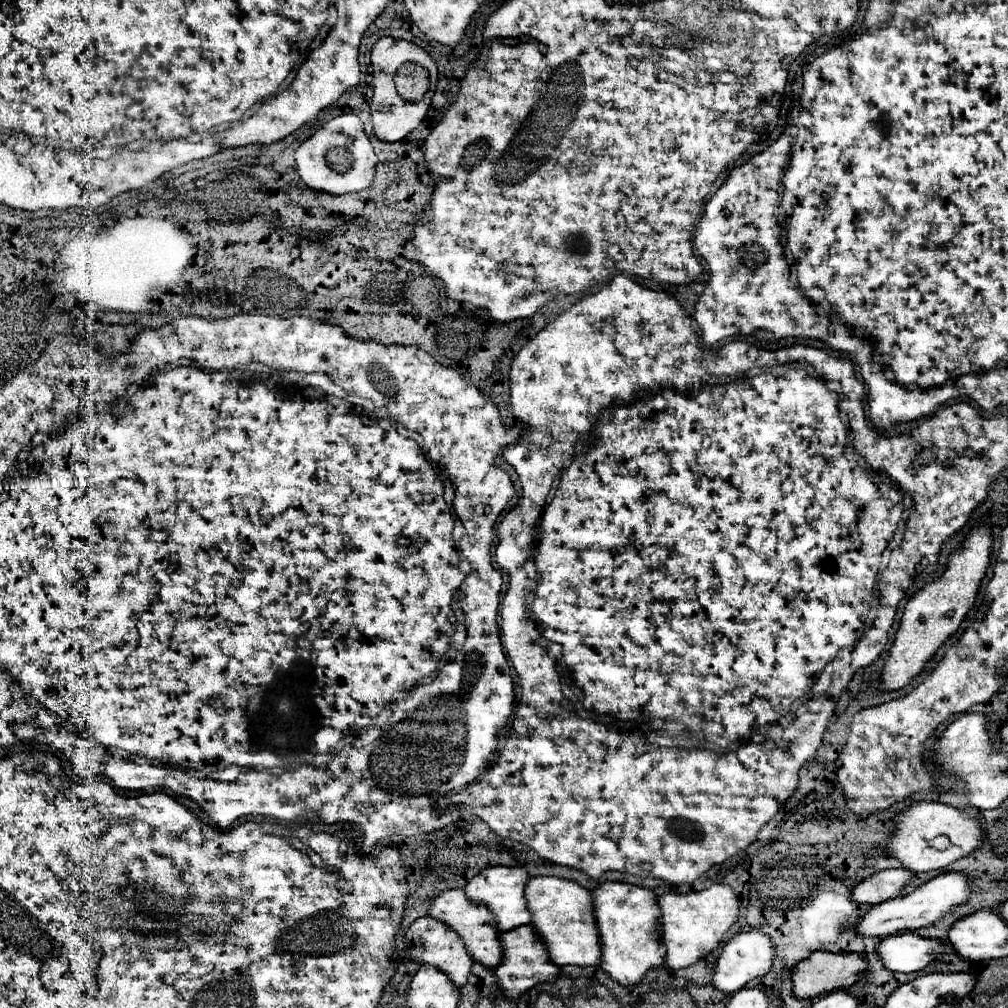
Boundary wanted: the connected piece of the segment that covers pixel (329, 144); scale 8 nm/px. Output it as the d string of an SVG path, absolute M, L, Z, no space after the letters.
M347 113L327 121L313 137L301 143L301 147L295 151L295 163L297 163L297 173L301 175L307 187L331 195L343 195L343 193L363 191L373 183L377 157L363 131L361 119L355 113Z

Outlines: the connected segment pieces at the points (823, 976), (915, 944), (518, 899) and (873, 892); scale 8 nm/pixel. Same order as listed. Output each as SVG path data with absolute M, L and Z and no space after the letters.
M813 951L811 957L799 961L791 971L793 997L811 999L833 989L853 985L867 969L859 955L839 955L827 951Z
M917 933L887 935L877 943L877 957L893 973L917 973L945 951L937 939L925 939Z
M487 867L479 875L475 875L463 887L463 891L469 901L485 905L493 913L499 931L511 931L519 925L529 923L529 911L525 911L525 897L523 897L525 879L529 879L529 873L523 867Z
M883 869L877 871L865 879L861 879L851 895L857 903L867 903L867 905L877 905L883 903L885 899L893 899L901 895L903 887L911 881L907 869Z

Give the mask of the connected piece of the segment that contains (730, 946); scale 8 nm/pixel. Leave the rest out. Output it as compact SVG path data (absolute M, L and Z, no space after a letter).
M749 931L749 933L737 933L733 939L729 939L725 943L725 947L721 949L721 955L713 967L713 975L711 975L711 983L715 989L723 991L723 993L735 993L739 989L743 989L751 979L765 975L771 969L773 963L773 943L767 935L757 933L757 931Z

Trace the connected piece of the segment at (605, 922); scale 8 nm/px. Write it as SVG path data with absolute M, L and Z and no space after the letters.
M601 883L597 889L591 891L593 897L593 915L595 923L599 929L599 941L601 941L601 961L599 969L603 969L613 981L619 985L633 985L639 983L649 969L663 967L663 957L665 949L659 941L659 907L657 907L657 897L653 891L645 887L635 887L629 883Z

